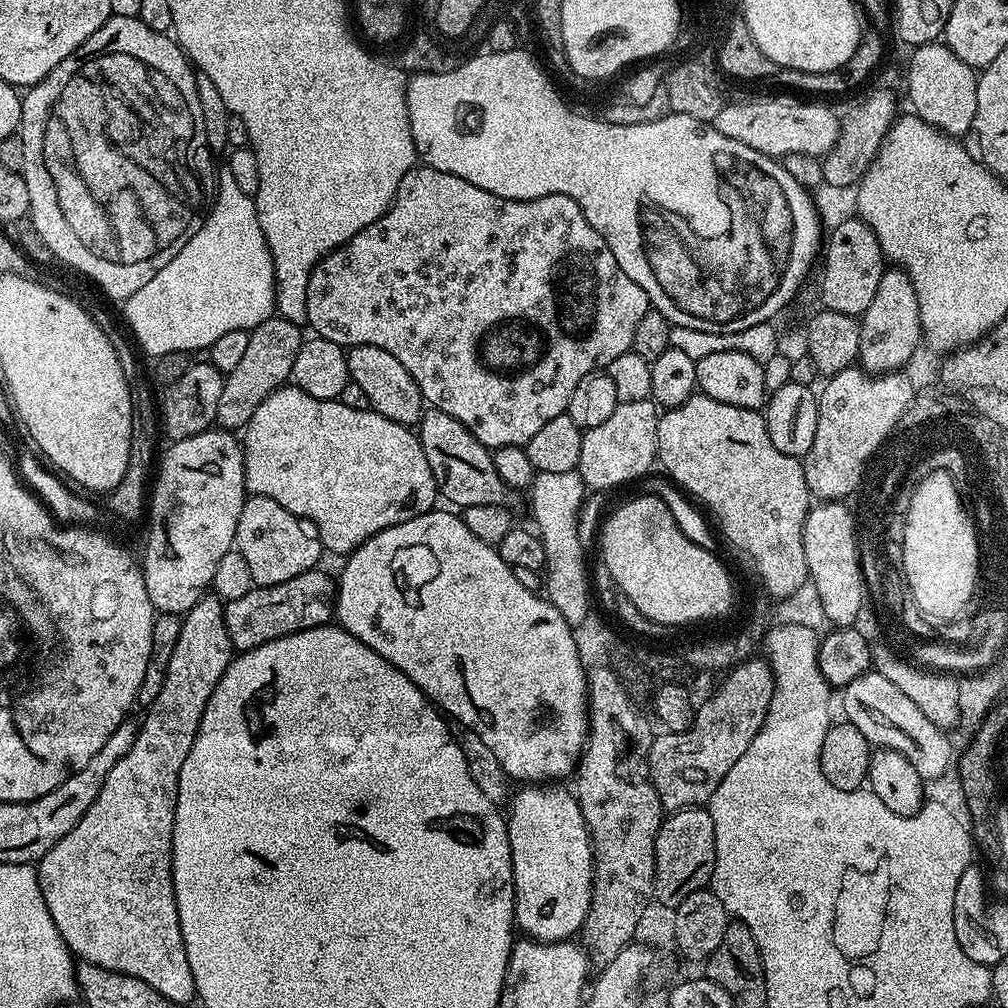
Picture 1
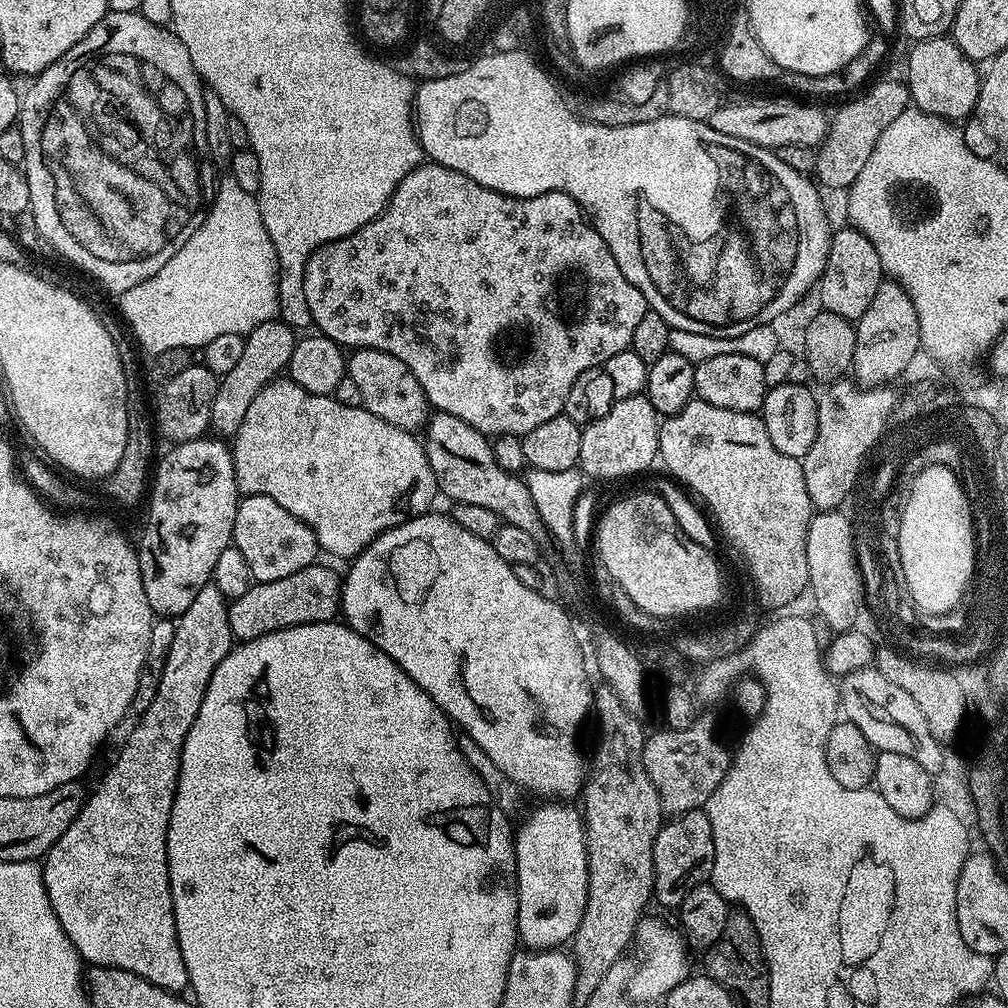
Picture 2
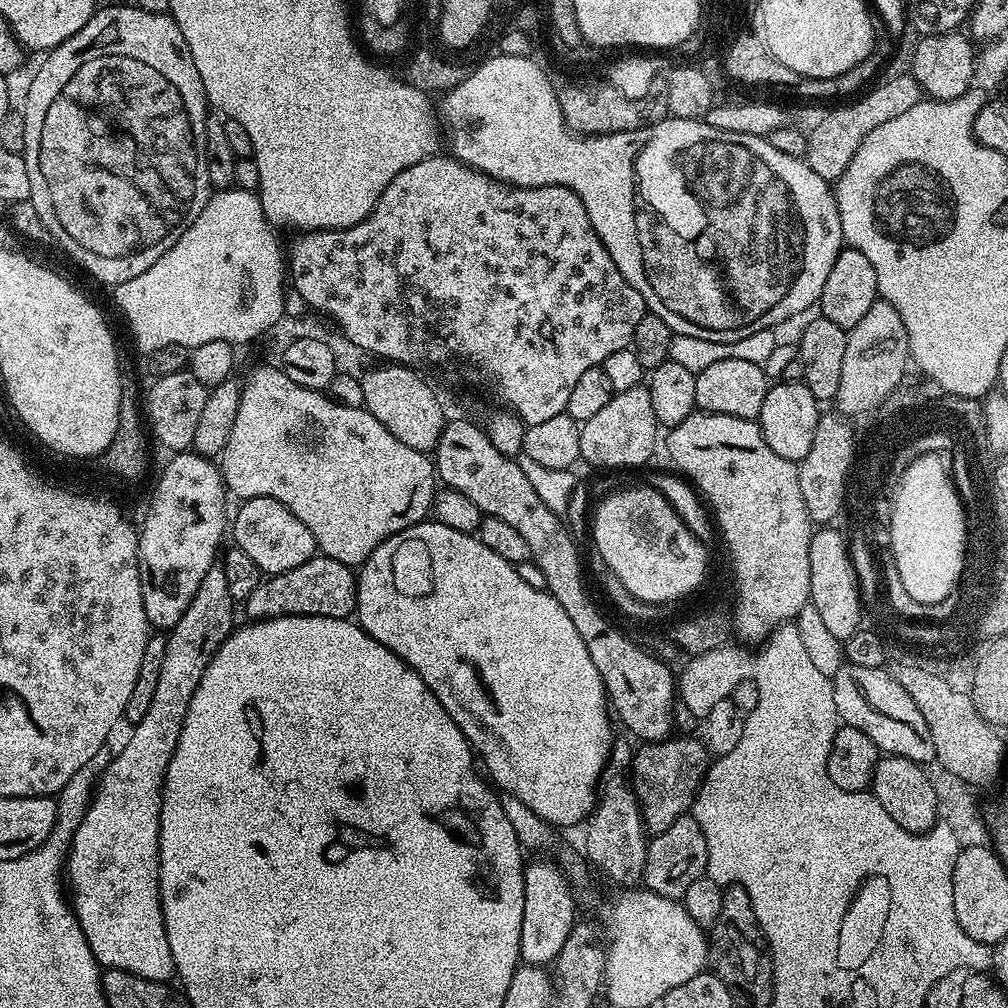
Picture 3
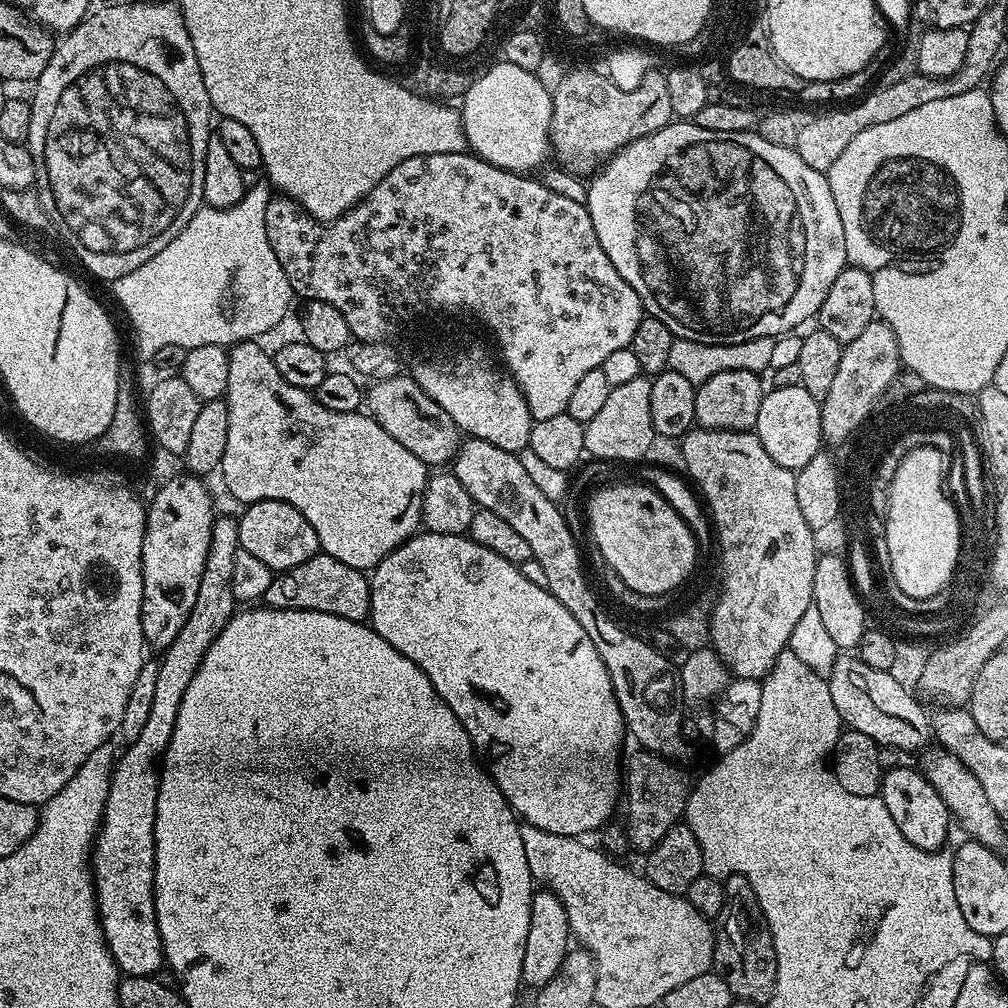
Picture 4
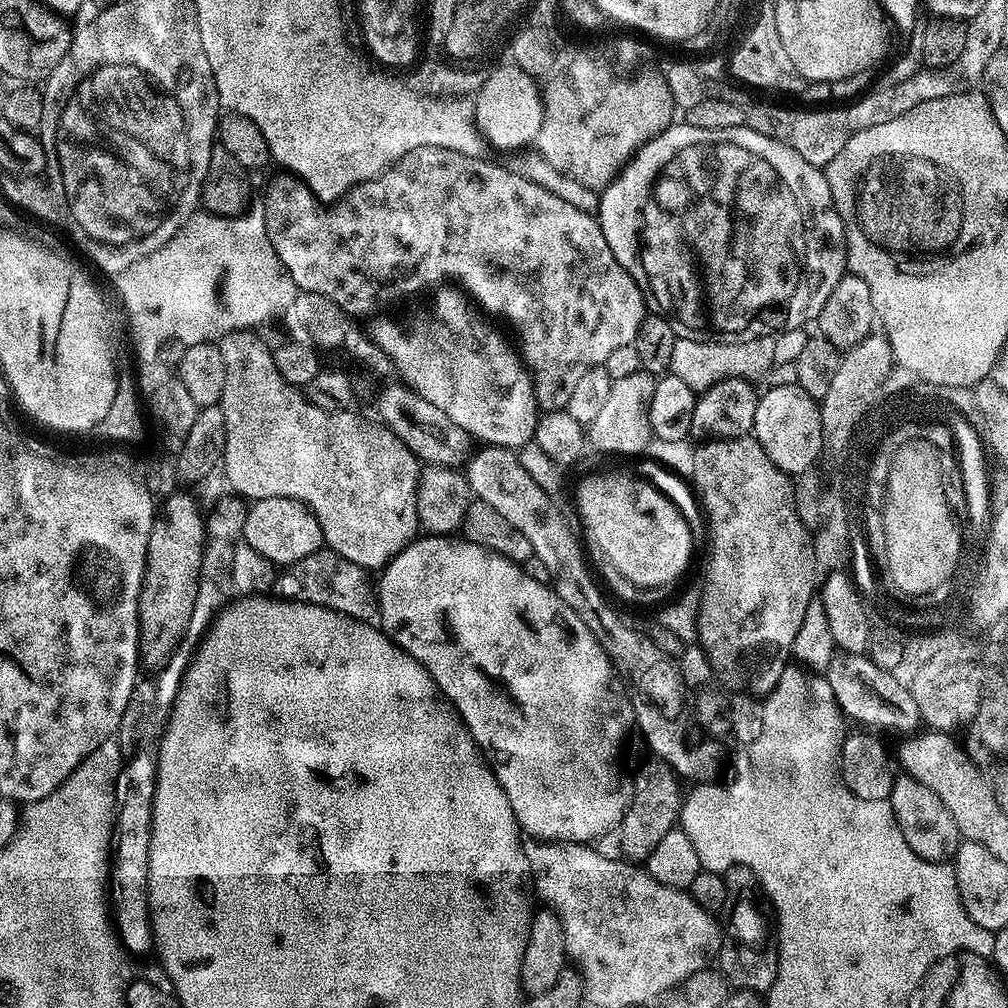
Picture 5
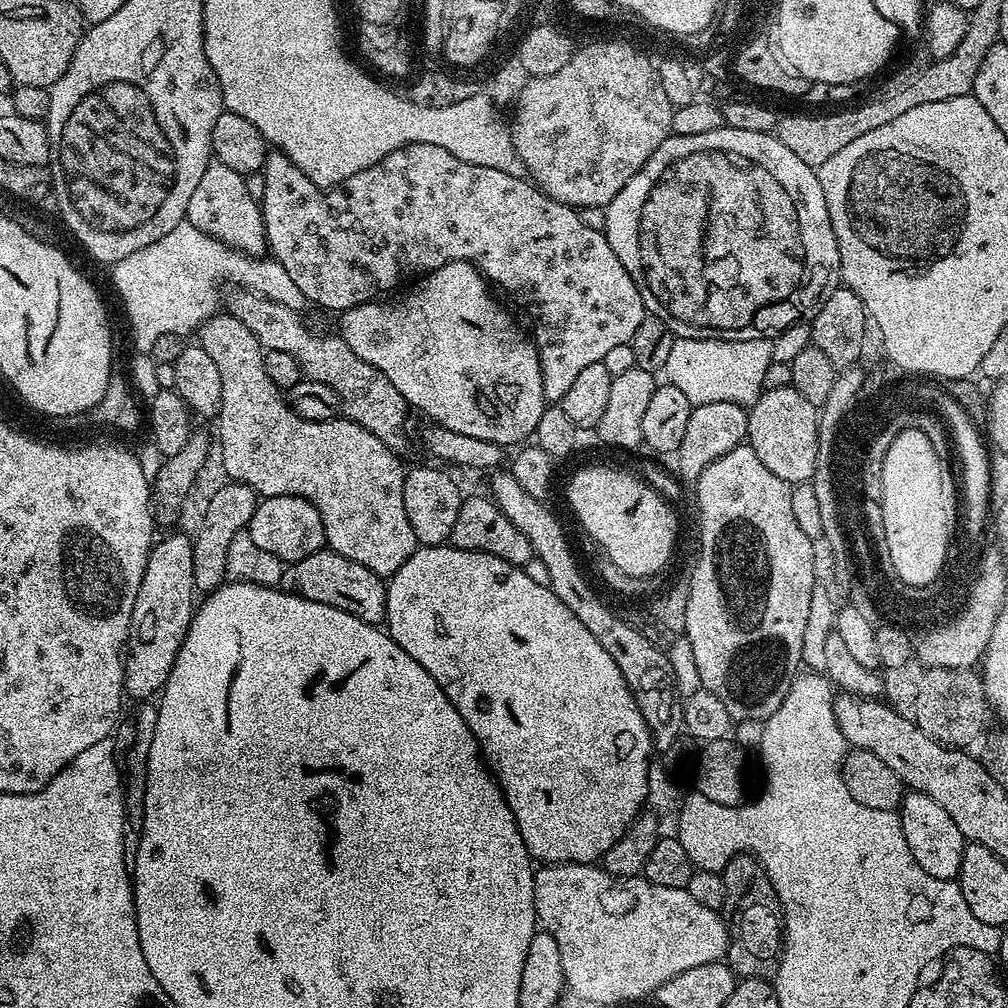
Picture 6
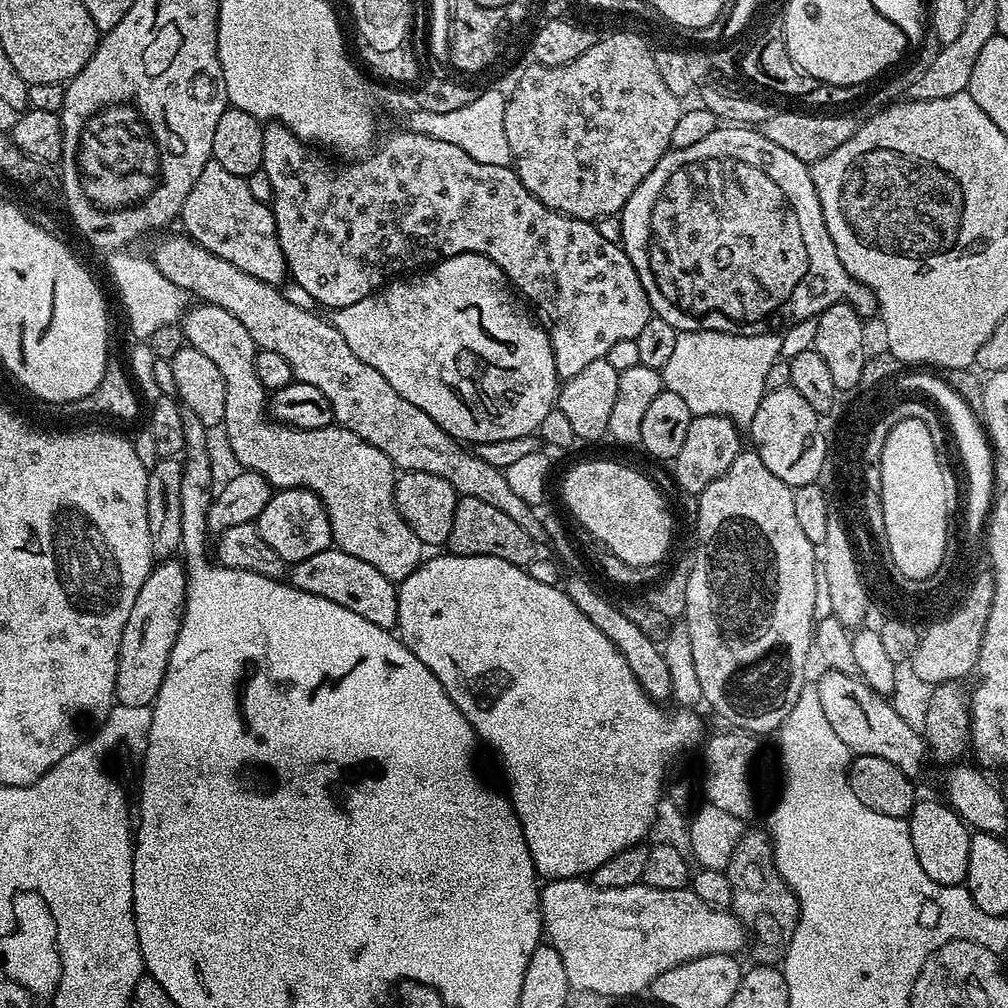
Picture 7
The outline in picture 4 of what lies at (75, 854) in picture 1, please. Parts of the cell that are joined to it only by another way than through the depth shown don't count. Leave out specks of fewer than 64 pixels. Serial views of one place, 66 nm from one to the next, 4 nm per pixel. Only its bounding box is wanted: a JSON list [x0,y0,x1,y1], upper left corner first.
[94,515,241,977]

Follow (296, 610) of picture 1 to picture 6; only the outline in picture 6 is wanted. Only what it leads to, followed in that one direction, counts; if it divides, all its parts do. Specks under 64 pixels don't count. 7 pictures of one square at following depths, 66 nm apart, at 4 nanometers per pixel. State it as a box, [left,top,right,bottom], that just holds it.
[282,546,388,624]

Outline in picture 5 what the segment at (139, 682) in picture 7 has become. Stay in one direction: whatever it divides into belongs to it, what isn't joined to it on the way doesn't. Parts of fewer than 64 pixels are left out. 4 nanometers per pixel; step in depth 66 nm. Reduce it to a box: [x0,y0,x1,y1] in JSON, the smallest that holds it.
[138,494,205,670]

